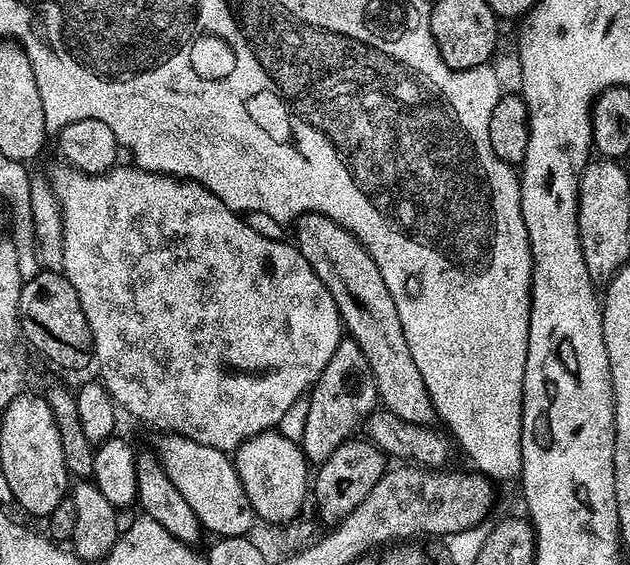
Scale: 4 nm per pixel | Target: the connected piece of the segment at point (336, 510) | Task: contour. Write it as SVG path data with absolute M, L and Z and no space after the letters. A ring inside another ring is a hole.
M352 437L333 451L324 463L318 464L313 475L313 507L319 510L319 515L327 525L338 525L342 519L349 517L365 497L369 497L373 485L381 481L381 477L389 470L389 459L376 447L376 444Z

